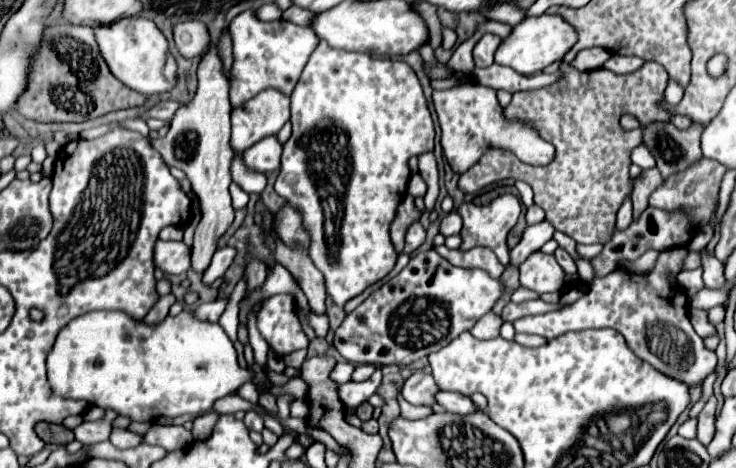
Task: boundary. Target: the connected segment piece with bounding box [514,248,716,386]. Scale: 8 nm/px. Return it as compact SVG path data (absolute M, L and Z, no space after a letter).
M674 248L670 252L660 252L650 272L616 270L602 280L596 278L588 292L574 304L562 306L554 312L518 318L514 320L514 328L516 332L538 334L546 340L554 340L572 330L614 328L626 338L626 344L638 358L666 376L696 386L716 370L716 354L704 346L688 320L688 296L682 288L670 282L682 272L686 256L688 248Z

